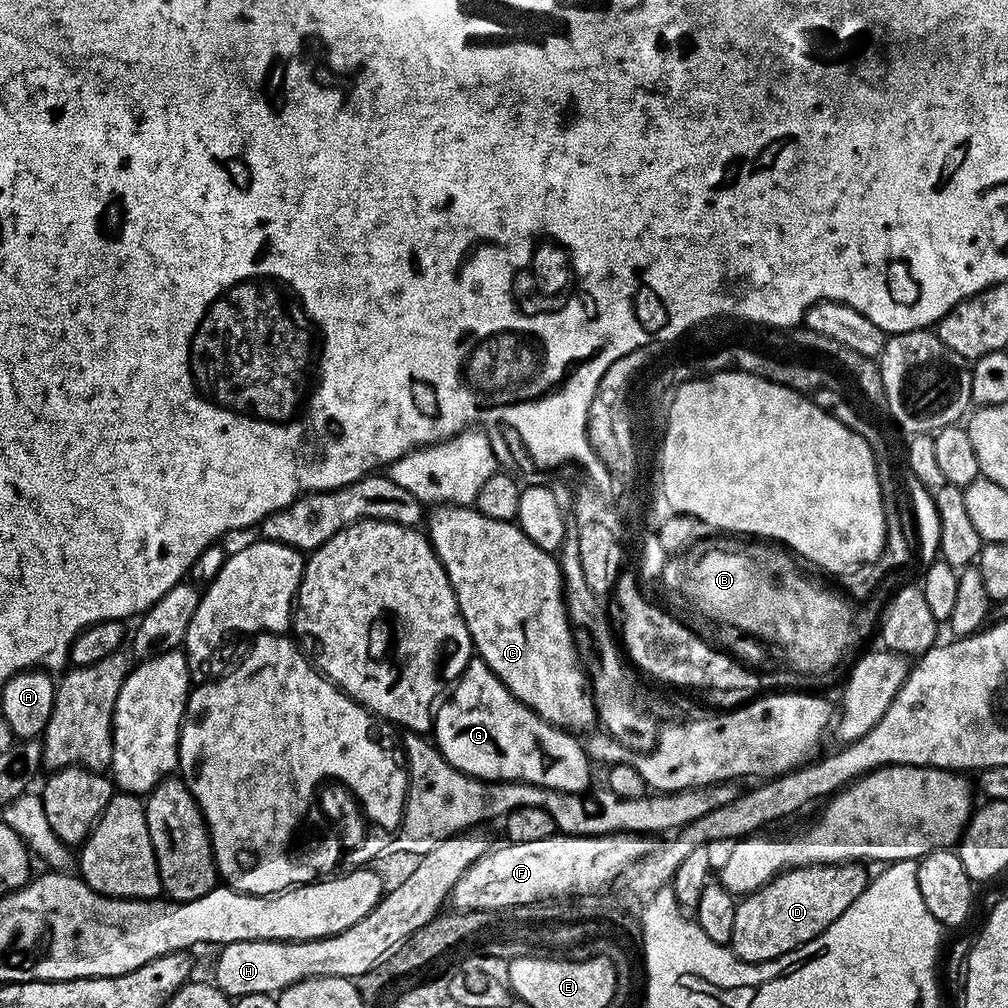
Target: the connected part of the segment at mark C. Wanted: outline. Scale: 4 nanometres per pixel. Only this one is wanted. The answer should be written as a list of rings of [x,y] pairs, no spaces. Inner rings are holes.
[[[472,506],[433,507],[427,517],[427,524],[427,538],[450,578],[450,586],[456,595],[458,610],[466,622],[468,632],[472,636],[472,647],[475,655],[484,660],[486,666],[490,666],[492,673],[507,686],[510,694],[514,694],[514,698],[518,698],[521,704],[535,710],[545,722],[553,724],[555,728],[563,728],[573,734],[581,734],[580,732],[584,731],[584,733],[587,733],[589,731],[589,729],[587,730],[588,712],[590,716],[590,681],[582,663],[582,657],[576,650],[576,637],[572,630],[572,624],[568,621],[568,605],[564,603],[564,579],[560,573],[559,559],[553,553],[544,552],[538,546],[534,546],[534,542],[530,542],[530,538],[526,538],[526,534],[520,529],[519,524],[511,520],[486,518]]]

